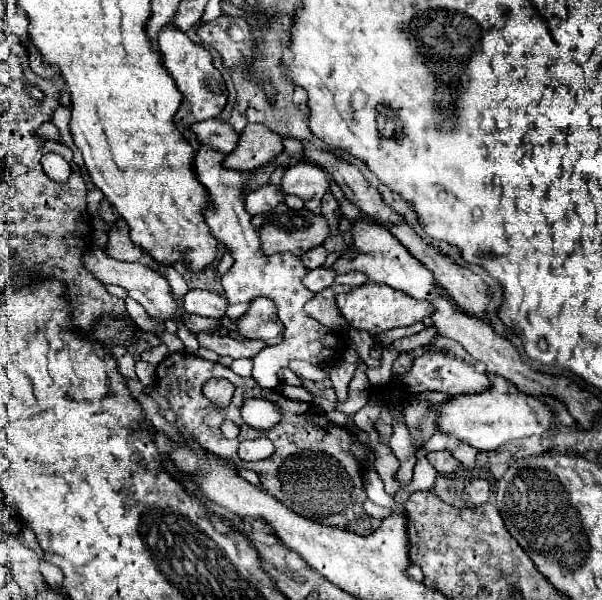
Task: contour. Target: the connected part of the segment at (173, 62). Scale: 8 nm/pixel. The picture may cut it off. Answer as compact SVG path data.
M167 24L159 32L157 48L159 48L165 70L173 78L177 90L183 94L183 102L181 102L173 122L177 126L191 126L195 122L203 122L203 120L211 120L211 118L219 116L219 112L223 110L223 106L227 102L227 88L221 78L221 72L211 62L209 50L201 44L191 42L191 38L185 32L175 30L171 24Z

